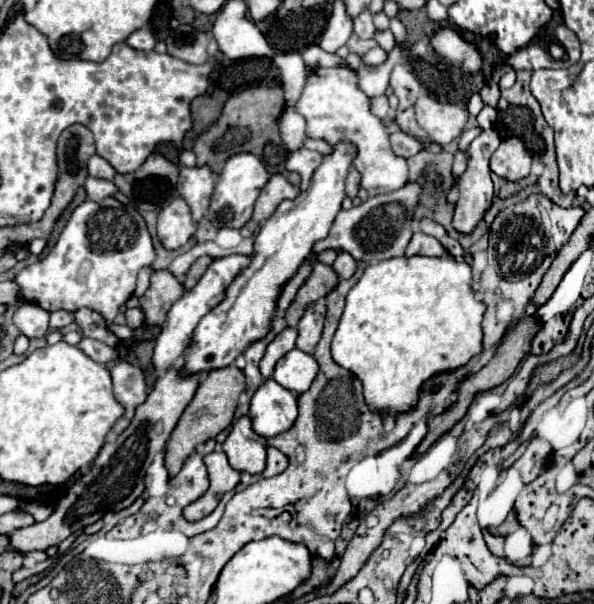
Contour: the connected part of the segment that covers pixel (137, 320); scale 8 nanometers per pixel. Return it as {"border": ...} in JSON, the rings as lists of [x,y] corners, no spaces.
{"border":[[[127,309],[125,317],[127,317],[127,325],[131,329],[139,329],[143,325],[143,311],[141,309]]]}

